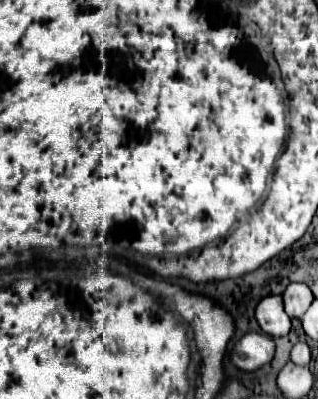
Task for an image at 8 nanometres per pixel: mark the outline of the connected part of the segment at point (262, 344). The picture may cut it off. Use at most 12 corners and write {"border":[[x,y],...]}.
{"border":[[246,332],[230,362],[254,372],[274,356],[266,334]]}

